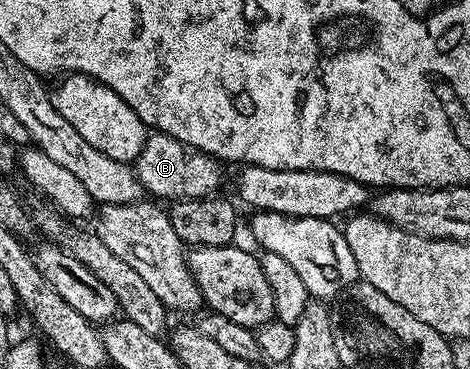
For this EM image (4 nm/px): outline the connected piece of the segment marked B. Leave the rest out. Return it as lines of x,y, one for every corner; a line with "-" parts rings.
151,133
134,161
135,178
147,192
166,198
204,198
209,197
220,178
215,170
217,161
207,154
189,150
182,142
167,134

